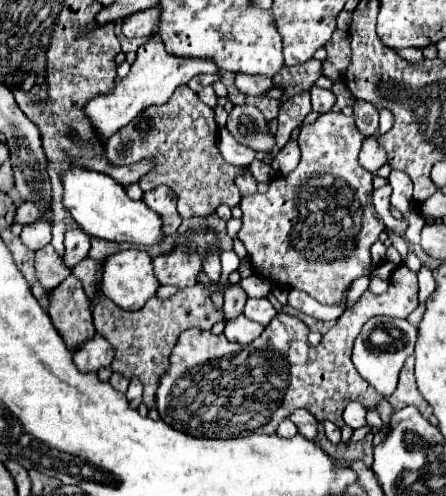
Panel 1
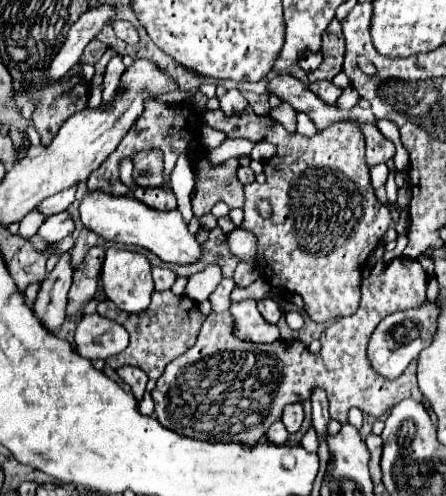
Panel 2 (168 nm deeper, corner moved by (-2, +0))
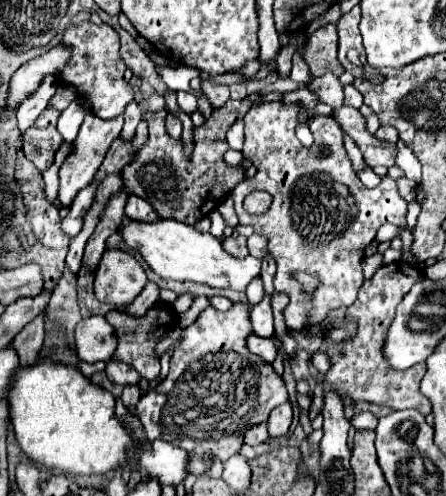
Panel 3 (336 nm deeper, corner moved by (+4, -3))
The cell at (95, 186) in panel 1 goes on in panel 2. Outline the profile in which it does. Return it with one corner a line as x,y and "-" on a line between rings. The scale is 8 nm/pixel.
87,193
81,201
79,213
81,213
81,223
85,225
85,229
99,233
107,241
145,247
165,263
189,265
201,259
201,253
203,253
201,243
195,239
193,233
189,233
187,223
183,221
177,209
159,213
157,209
147,209
147,205
135,201
135,197
111,197
103,193

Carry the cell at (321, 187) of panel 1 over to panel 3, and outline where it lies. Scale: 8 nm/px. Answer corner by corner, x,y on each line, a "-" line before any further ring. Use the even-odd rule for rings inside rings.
261,102
249,108
249,112
243,118
245,144
241,152
245,152
245,156
253,160
257,174
249,180
243,180
231,190
239,224
251,224
257,234
269,240
267,250
277,262
277,272
273,278
275,290
285,292
291,300
283,312
287,328
291,330
303,330
307,324
319,324
327,318
333,321
340,317
341,310
349,308
357,300
357,292
363,284
361,260
363,260
365,248
373,242
379,226
387,222
395,226
405,224
405,212
407,212
407,202
401,198
397,190
397,182
393,178
383,176
381,184
373,190
361,184
347,156
347,150
343,144
343,132
333,118
317,116
309,120
309,128
315,136
315,142
311,148
305,148
295,136
295,126
299,124
297,112
299,108
295,104
283,104
283,102
-
253,190
267,190
273,196
273,204
269,212
263,216
249,216
243,210
243,198
-
297,272
305,272
319,278
319,286
315,288
313,294
301,292
301,284
293,280

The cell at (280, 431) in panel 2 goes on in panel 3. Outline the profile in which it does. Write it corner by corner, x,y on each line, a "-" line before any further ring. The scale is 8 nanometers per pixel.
257,424
245,432
245,444
249,444
249,446
255,446
255,444
261,444
267,440
269,440
269,432
267,432
265,424

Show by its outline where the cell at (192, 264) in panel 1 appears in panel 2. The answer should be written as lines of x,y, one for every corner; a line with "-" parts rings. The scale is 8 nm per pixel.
153,267
153,279
155,279
155,291
165,291
171,289
171,285
175,283
175,273
169,269
161,269
161,267

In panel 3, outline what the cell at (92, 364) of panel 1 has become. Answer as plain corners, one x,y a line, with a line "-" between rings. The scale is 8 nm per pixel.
91,316
75,326
75,350
83,362
109,362
117,348
117,332
103,316

